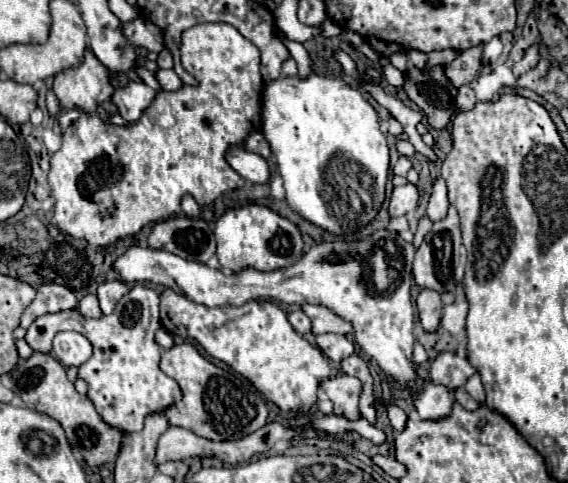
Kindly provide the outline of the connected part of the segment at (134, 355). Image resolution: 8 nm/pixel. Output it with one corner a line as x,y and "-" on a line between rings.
135,284
129,294
125,294
115,312
101,318
85,318
77,310
55,312
39,316
25,334
25,342
35,350
49,354
51,342
57,332
75,330
89,338
93,344
93,356
81,364
81,378
89,384
87,398
93,402
101,418
121,430
121,432
139,432
147,414
163,412
171,404
181,400
179,384
161,372
159,358
161,348
155,344
155,332
159,328
159,296
155,290

